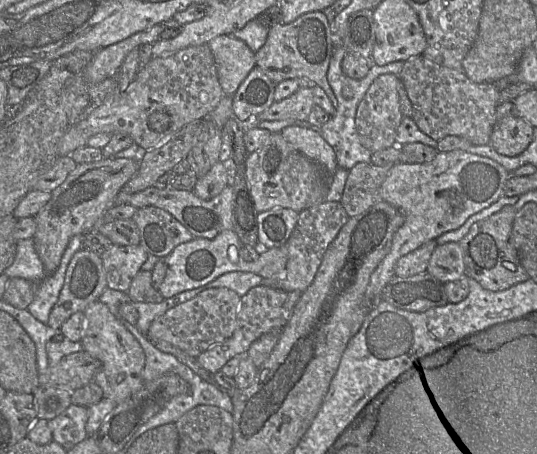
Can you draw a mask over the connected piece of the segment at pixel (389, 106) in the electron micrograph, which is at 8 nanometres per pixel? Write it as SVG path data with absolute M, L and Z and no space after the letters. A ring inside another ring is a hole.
M394 74L380 75L372 82L356 110L355 125L360 142L371 153L396 146L397 130L404 117L398 95L399 82L399 77Z

